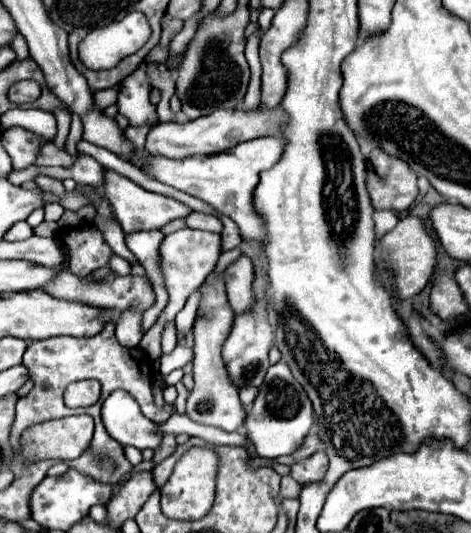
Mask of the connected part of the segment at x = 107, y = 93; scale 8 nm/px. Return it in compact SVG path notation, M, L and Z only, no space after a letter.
M120 84L118 86L112 86L112 88L106 88L106 90L98 90L96 92L96 104L100 106L100 108L108 108L110 104L116 104L116 96L118 96L118 90L120 88Z

